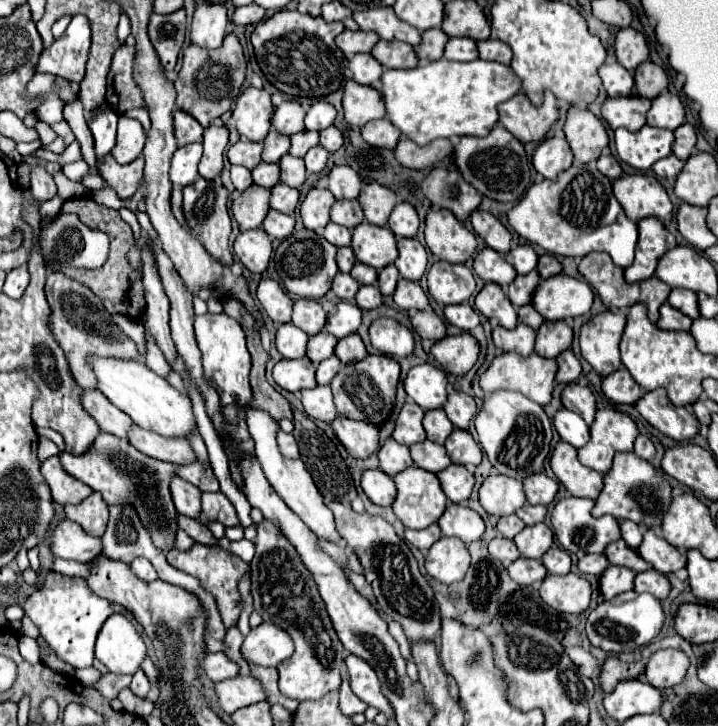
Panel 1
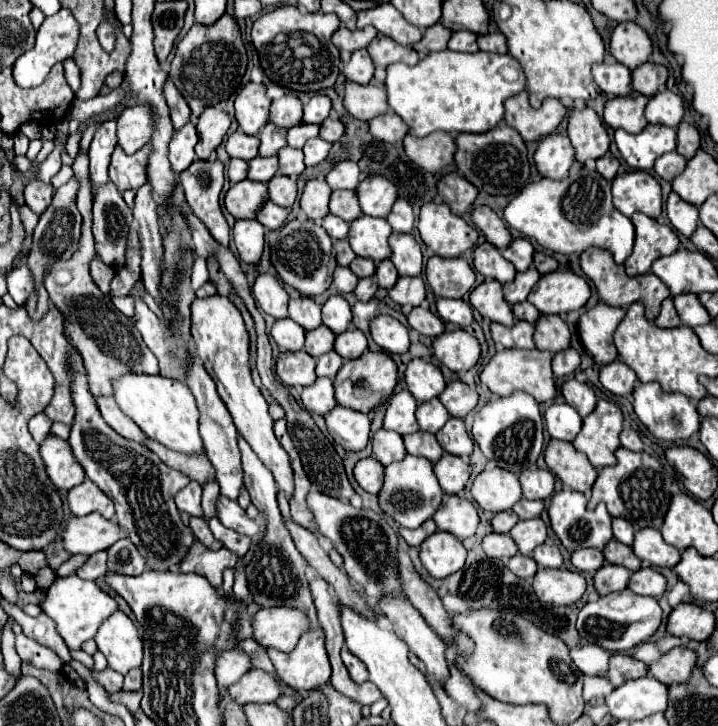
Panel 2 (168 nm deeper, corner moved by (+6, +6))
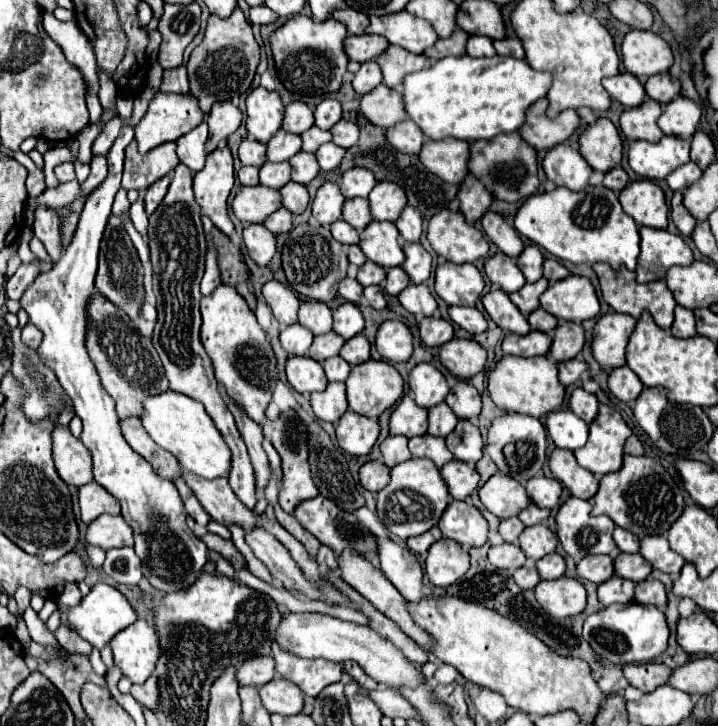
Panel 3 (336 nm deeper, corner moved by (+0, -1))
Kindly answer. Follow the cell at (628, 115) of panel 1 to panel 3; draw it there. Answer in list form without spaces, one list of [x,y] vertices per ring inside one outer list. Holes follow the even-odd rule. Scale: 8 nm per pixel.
[[[647,97],[641,107],[625,109],[621,113],[621,131],[629,141],[643,139],[649,143],[657,143],[663,137],[663,131],[657,125],[659,115],[661,115],[661,105]]]

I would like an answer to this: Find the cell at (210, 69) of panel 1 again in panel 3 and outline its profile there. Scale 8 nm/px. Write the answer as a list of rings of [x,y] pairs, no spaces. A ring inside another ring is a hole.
[[[237,7],[231,17],[221,19],[217,15],[209,17],[205,37],[199,47],[189,57],[187,71],[191,83],[191,95],[199,99],[199,105],[205,113],[209,113],[211,105],[217,101],[231,101],[235,95],[241,95],[249,89],[255,69],[259,65],[259,45],[253,37],[251,25],[245,19],[243,11]]]

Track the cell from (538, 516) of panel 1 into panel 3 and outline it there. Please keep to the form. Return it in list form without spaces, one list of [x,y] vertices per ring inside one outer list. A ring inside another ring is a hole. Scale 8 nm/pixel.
[[[529,503],[529,505],[519,513],[519,519],[521,519],[523,525],[527,525],[527,527],[547,521],[547,517],[549,517],[549,509],[535,507],[535,503]]]

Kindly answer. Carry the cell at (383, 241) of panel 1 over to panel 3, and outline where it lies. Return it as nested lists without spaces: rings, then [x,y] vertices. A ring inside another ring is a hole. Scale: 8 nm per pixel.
[[[371,221],[361,233],[359,247],[363,249],[367,259],[371,259],[373,263],[385,269],[397,267],[405,261],[403,249],[399,245],[399,231],[395,223]]]

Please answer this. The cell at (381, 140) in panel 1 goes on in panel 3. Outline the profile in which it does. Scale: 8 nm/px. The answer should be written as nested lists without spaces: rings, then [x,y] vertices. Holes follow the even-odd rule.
[[[405,119],[395,127],[391,127],[387,131],[387,139],[397,151],[403,151],[407,155],[419,155],[423,147],[423,131],[415,127],[411,119]]]

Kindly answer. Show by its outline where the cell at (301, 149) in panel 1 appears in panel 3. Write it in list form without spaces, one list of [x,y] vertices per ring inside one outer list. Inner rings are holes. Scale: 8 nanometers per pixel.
[[[311,127],[309,131],[301,133],[301,139],[303,139],[303,151],[307,153],[315,153],[319,149],[319,145],[331,141],[331,133],[329,131],[323,131],[319,127]]]

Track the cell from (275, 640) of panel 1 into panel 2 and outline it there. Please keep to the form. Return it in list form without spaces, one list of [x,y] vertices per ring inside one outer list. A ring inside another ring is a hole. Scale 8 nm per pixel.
[[[267,608],[259,610],[253,620],[253,640],[263,648],[277,648],[281,652],[291,652],[307,628],[303,612],[295,608]]]

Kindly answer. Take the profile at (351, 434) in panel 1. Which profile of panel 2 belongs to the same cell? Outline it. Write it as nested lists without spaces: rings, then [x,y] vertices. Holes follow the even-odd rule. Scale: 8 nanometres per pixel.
[[[335,406],[327,414],[327,430],[333,436],[337,444],[341,444],[345,450],[357,452],[363,450],[369,442],[369,424],[371,420],[351,408]]]

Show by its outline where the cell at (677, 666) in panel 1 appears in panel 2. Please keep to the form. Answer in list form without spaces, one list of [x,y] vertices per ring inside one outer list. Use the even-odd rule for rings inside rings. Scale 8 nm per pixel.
[[[673,648],[649,664],[649,674],[663,684],[681,684],[689,678],[695,666],[695,652],[687,648]]]

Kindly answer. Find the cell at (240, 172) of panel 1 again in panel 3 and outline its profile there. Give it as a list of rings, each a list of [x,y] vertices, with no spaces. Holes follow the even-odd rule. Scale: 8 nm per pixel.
[[[241,167],[239,169],[241,185],[257,185],[259,183],[259,169],[257,167]]]

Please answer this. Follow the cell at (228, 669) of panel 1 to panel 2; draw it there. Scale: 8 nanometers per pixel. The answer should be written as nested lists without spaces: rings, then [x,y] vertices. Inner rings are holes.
[[[239,648],[223,650],[217,656],[217,664],[215,664],[215,678],[219,682],[219,688],[227,688],[229,684],[237,682],[247,670],[251,668],[245,652],[241,652]]]

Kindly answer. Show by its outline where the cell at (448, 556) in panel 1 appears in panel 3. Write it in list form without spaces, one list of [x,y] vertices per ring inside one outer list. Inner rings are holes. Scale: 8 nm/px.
[[[439,539],[429,547],[425,571],[433,585],[447,587],[455,583],[469,569],[469,553],[453,539]]]

